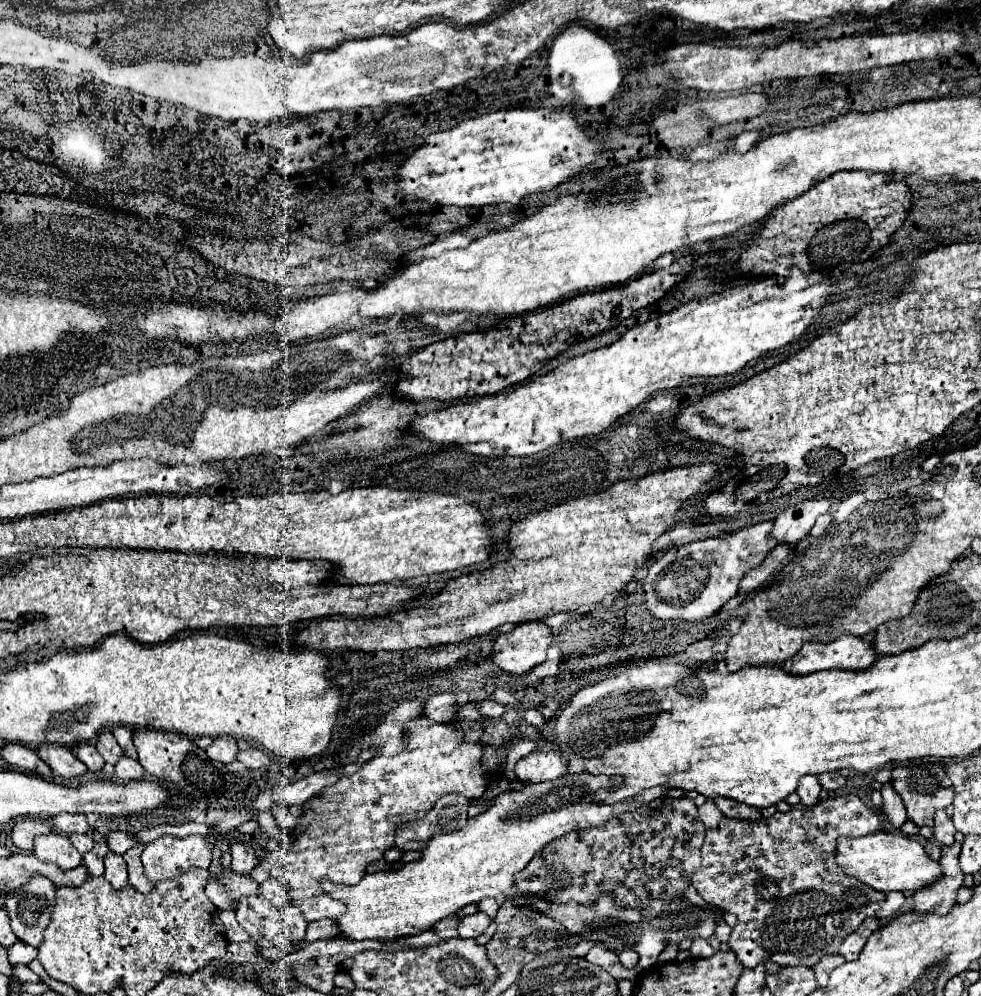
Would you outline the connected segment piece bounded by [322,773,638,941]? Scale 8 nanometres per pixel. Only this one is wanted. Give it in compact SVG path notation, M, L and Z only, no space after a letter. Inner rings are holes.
M568 773L556 781L548 783L532 783L526 785L520 791L506 791L496 797L492 807L484 813L480 813L474 819L468 819L468 823L454 833L436 833L426 849L422 849L422 859L414 863L406 863L396 871L390 873L366 873L360 883L356 885L334 885L330 881L322 881L324 891L334 897L346 901L348 909L344 917L338 919L342 937L350 939L378 939L378 941L392 941L398 937L404 937L404 929L408 933L422 933L432 929L440 919L454 915L458 909L482 901L486 897L494 897L498 903L504 901L506 891L514 885L514 873L524 869L528 861L544 849L552 839L568 833L568 831L580 831L588 827L600 827L612 817L618 817L620 813L632 811L638 807L634 799L624 799L614 805L606 805L594 799L598 789L616 789L624 783L622 777L608 777L608 775L592 775L592 773ZM404 889L414 889L404 899Z

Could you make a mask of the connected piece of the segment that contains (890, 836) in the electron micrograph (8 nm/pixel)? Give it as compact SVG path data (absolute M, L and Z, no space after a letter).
M870 833L864 837L840 837L836 847L836 863L844 873L860 879L876 891L918 891L934 885L942 877L940 863L930 859L924 847L916 839L908 839L898 833Z

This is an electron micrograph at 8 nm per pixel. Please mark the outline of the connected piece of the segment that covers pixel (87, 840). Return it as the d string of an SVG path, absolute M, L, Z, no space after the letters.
M72 833L70 835L70 841L72 841L72 845L78 849L78 853L86 853L86 851L90 851L92 849L92 845L94 845L94 841L92 841L92 837L90 835L78 835L78 833Z

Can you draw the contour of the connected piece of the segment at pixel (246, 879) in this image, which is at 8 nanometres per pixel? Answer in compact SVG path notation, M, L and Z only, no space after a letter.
M222 867L220 875L210 875L206 895L218 909L236 911L236 905L242 897L258 895L258 883L250 875L232 873L232 869Z

